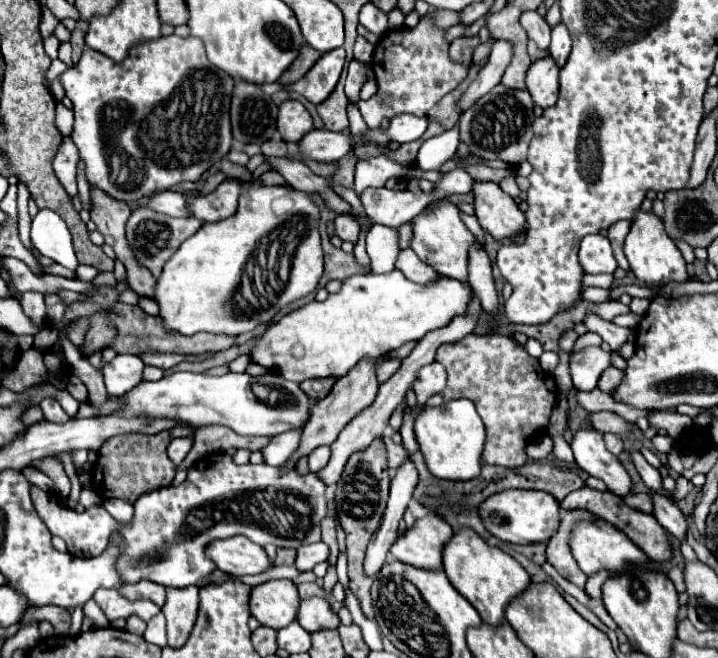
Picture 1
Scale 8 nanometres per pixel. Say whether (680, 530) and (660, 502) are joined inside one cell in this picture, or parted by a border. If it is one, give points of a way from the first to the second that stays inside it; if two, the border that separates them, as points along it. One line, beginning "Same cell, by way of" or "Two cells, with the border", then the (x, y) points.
Same cell, by way of (660, 513)

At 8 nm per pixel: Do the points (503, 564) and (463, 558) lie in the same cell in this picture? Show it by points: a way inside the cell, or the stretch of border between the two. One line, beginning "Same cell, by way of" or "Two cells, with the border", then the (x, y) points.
Same cell, by way of (483, 568)

